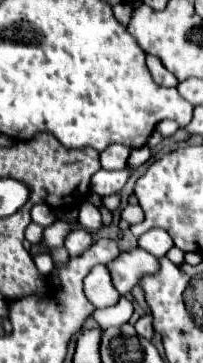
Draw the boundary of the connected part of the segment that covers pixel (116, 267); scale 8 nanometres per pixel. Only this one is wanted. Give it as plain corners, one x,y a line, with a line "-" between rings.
142,248
122,252
114,262
108,264
108,268
110,268
110,274
112,274
114,286
122,296
130,294
132,288
138,286
138,282
144,276
154,276
160,270
158,258
148,254

